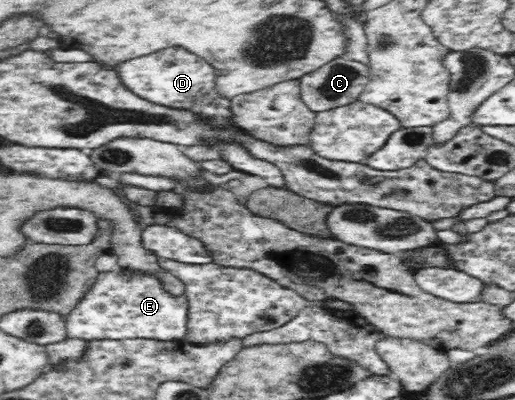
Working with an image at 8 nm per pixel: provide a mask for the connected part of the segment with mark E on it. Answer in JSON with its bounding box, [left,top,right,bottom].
[66,270,189,340]

